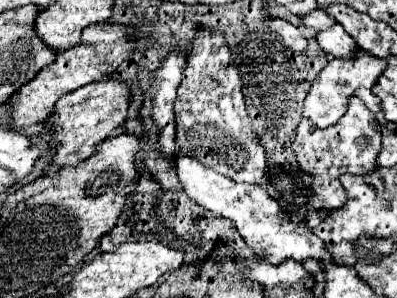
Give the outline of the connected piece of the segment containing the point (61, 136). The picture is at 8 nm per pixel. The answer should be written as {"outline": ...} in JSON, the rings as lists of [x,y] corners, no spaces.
{"outline":[[[101,79],[89,83],[57,101],[55,113],[47,119],[53,125],[53,137],[59,141],[53,165],[77,165],[95,153],[95,147],[105,141],[113,129],[121,127],[127,119],[131,101],[131,87],[119,79]]]}

